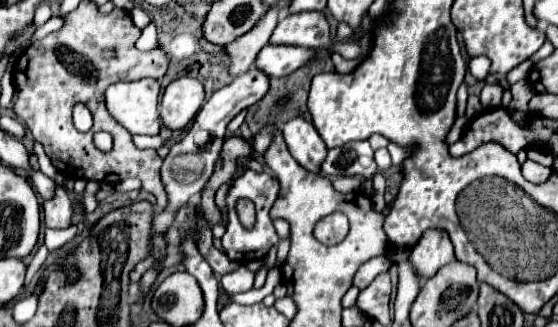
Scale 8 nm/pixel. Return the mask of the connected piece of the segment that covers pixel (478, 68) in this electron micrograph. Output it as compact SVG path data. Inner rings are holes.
M474 57L474 59L468 63L468 69L470 69L470 73L472 73L476 79L486 79L488 69L490 69L490 61L488 61L486 57Z

